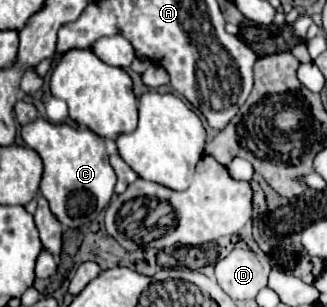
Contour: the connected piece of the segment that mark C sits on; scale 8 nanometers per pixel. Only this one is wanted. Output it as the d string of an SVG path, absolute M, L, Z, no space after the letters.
M42 117L22 127L22 139L26 147L34 149L42 157L44 173L40 191L48 199L52 215L70 229L80 229L94 221L110 203L116 185L114 169L110 167L104 151L104 139L88 129L78 131L70 125L52 125Z

